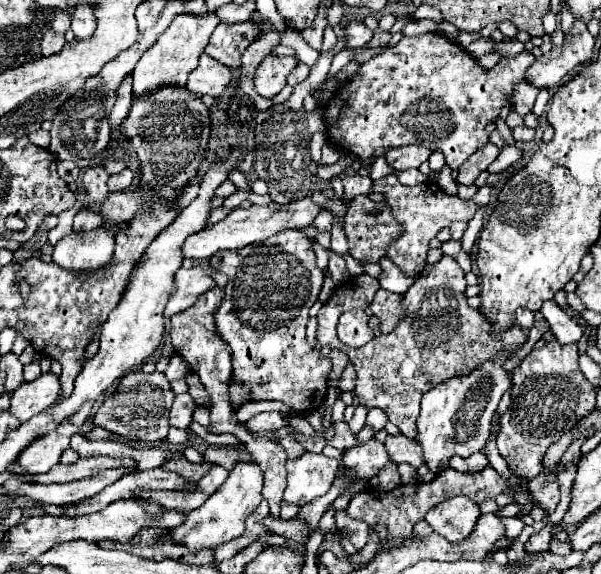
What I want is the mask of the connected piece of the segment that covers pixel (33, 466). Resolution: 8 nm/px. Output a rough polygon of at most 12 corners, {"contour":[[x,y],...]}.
{"contour":[[92,403],[72,421],[30,443],[18,457],[30,475],[42,475],[60,463],[70,437],[88,419]]}

